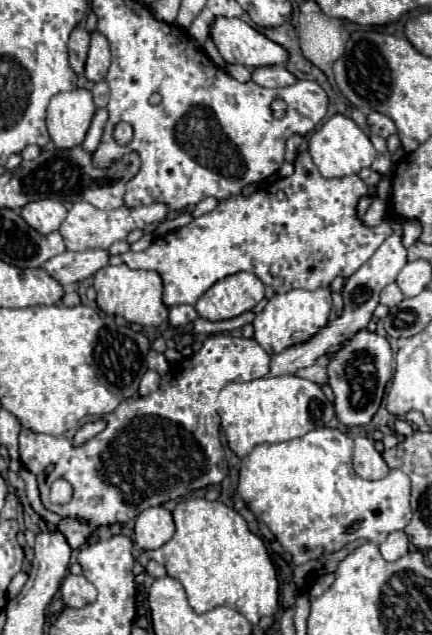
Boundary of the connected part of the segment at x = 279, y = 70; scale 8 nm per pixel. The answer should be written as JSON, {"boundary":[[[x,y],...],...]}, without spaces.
{"boundary":[[[282,65],[256,67],[252,71],[251,80],[262,87],[288,87],[296,83],[296,77],[290,71],[286,71]]]}

